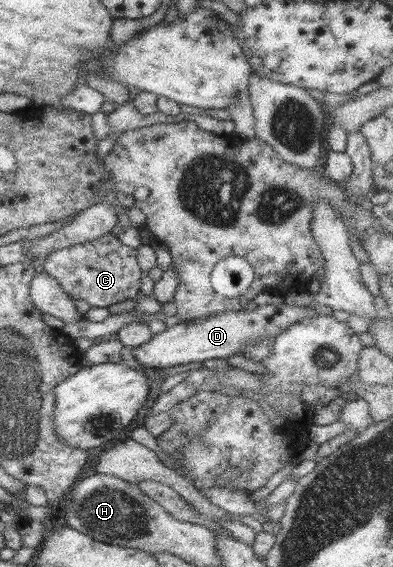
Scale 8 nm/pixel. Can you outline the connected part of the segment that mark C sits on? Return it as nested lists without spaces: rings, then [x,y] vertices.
[[[113,234],[97,240],[73,245],[47,255],[42,262],[43,272],[52,276],[73,301],[84,300],[89,307],[108,307],[137,296],[143,273],[136,261],[136,250],[123,246]]]

